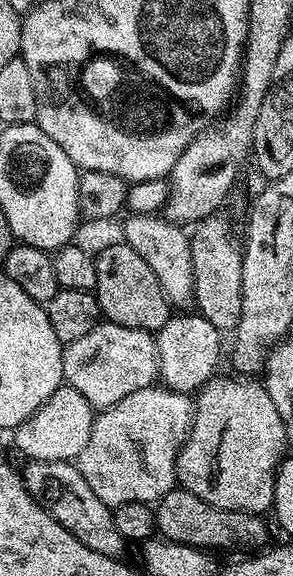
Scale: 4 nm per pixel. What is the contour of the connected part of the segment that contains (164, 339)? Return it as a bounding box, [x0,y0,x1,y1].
[155,313,222,392]

